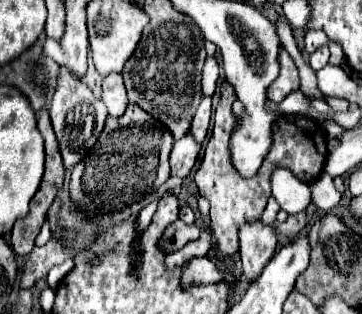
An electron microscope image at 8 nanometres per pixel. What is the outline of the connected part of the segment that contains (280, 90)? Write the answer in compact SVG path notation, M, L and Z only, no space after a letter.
M286 51L280 53L280 75L278 79L270 85L268 89L268 97L272 97L272 101L282 101L288 93L296 91L300 87L300 79L298 79L298 69L294 65L294 61L290 59L290 55Z

